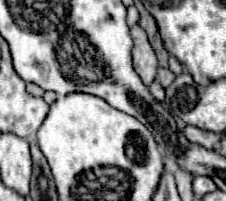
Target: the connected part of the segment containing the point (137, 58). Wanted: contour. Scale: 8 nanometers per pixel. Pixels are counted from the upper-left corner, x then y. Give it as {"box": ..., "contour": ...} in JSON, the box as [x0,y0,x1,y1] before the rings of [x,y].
{"box":[130,26,158,86],"contour":[[[132,26],[130,28],[130,36],[134,40],[134,48],[132,48],[132,60],[134,60],[134,70],[136,74],[142,78],[142,82],[146,86],[152,84],[156,70],[158,70],[158,60],[156,54],[146,38],[146,32],[140,26]]]}

